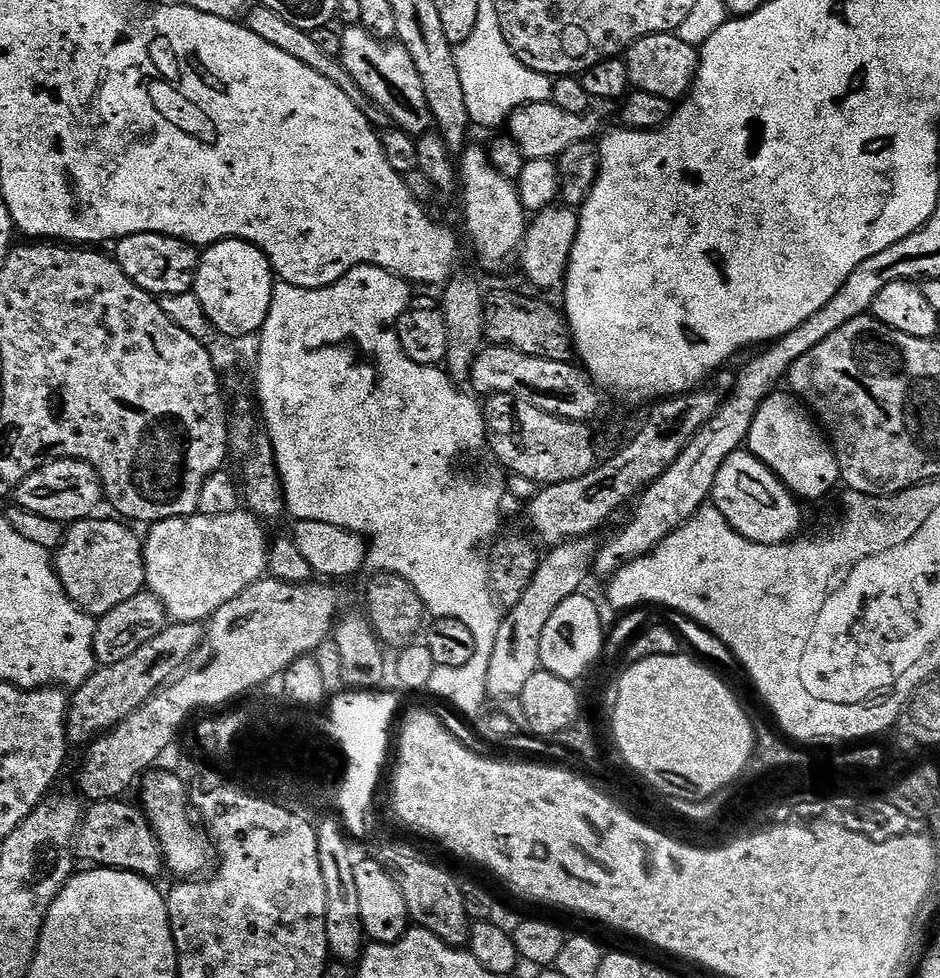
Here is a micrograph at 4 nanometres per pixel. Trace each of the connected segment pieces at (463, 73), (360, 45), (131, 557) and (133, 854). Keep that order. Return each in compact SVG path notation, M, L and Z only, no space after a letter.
M488 18L485 24L484 21L477 23L468 37L471 38L472 44L468 44L464 52L458 52L460 65L454 67L450 64L444 70L444 76L460 80L456 83L456 92L463 92L460 95L460 108L466 106L468 111L464 115L465 122L481 124L484 128L494 128L498 124L503 125L516 109L524 106L525 102L543 104L553 99L553 81L540 72L531 72L508 49L495 19Z
M355 27L341 33L340 62L359 88L390 116L390 122L397 128L407 129L410 87L404 83L404 74L406 78L419 78L413 59L403 44L394 40L382 41L374 36L368 38L367 29Z
M96 519L75 521L65 531L60 547L54 552L54 575L62 592L64 588L63 595L88 618L104 616L114 610L114 606L122 606L122 602L134 598L145 587L141 537L136 537L128 529L131 527L119 519Z
M97 800L92 808L83 813L82 819L75 829L76 856L85 860L85 865L96 868L113 868L116 872L133 872L136 876L153 878L163 871L164 863L157 845L150 835L149 825L145 822L141 811L130 808L119 800Z

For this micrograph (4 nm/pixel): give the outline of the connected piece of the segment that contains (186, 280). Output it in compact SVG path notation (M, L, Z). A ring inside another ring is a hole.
M138 234L123 236L115 241L110 255L122 270L125 278L141 293L149 292L155 298L166 296L182 296L191 293L196 278L198 252L191 244L183 240L175 240L173 236L155 236L154 234Z

